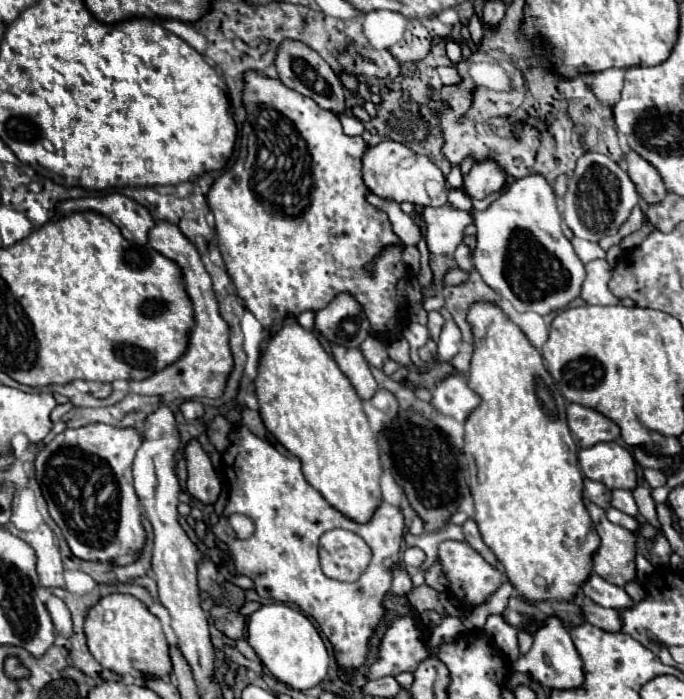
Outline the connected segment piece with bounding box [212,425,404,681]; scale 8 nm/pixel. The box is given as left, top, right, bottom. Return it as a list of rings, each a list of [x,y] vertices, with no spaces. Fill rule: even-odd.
[[[238,425],[230,431],[228,435],[230,439],[230,447],[224,451],[226,455],[226,463],[232,465],[234,475],[236,475],[236,483],[232,485],[230,491],[230,499],[228,505],[224,509],[224,517],[222,521],[218,521],[214,525],[214,535],[218,539],[222,539],[228,545],[230,553],[238,553],[238,561],[236,561],[236,569],[240,575],[246,575],[254,581],[256,585],[256,593],[265,593],[264,596],[271,596],[273,601],[282,601],[282,603],[296,603],[306,615],[312,615],[324,635],[330,639],[330,643],[336,649],[336,659],[340,663],[344,671],[340,671],[340,677],[344,681],[350,679],[350,671],[360,667],[366,661],[366,651],[368,651],[368,639],[374,631],[374,627],[378,625],[378,621],[384,615],[384,609],[380,607],[382,597],[390,591],[390,583],[392,583],[392,571],[390,567],[398,561],[398,549],[404,537],[404,515],[400,511],[400,507],[394,507],[386,501],[382,501],[378,505],[378,509],[374,511],[372,519],[368,523],[356,523],[352,519],[348,519],[344,513],[340,513],[338,509],[334,509],[320,491],[316,491],[302,475],[302,463],[298,457],[286,457],[280,451],[276,451],[276,447],[260,437],[256,437],[248,427]],[[232,513],[240,513],[246,515],[254,521],[256,531],[250,539],[236,539],[226,531],[226,523],[228,523],[228,515]],[[334,527],[342,527],[348,531],[358,533],[368,547],[372,549],[372,561],[366,567],[366,571],[362,573],[362,577],[354,583],[342,583],[342,581],[334,581],[330,577],[326,577],[320,569],[320,561],[318,561],[318,539],[322,533],[334,529]]]

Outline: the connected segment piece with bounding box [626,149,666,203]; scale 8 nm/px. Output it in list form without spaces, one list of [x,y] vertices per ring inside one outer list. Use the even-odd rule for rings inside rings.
[[[632,149],[626,155],[626,163],[628,163],[628,175],[636,183],[638,193],[648,203],[662,201],[666,195],[666,185],[660,173],[656,173],[656,169],[652,169],[652,165],[648,165],[648,161],[644,161],[644,157],[640,157]]]

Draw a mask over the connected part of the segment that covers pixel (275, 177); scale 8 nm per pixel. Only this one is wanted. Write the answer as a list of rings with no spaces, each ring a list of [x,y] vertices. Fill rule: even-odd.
[[[258,71],[244,73],[242,103],[244,103],[244,109],[248,113],[246,119],[250,123],[250,127],[244,127],[242,129],[248,135],[248,155],[246,155],[246,161],[244,161],[244,171],[238,177],[224,177],[222,175],[222,179],[216,179],[214,185],[208,191],[208,207],[212,209],[214,219],[216,219],[218,249],[222,253],[226,271],[232,277],[232,283],[234,283],[234,287],[238,291],[238,297],[244,301],[244,307],[250,313],[254,313],[254,317],[264,325],[264,329],[270,329],[282,317],[286,317],[288,313],[292,313],[292,315],[298,317],[302,311],[308,311],[308,309],[320,311],[320,309],[324,309],[334,299],[334,295],[338,295],[340,291],[350,291],[356,297],[356,301],[364,307],[366,317],[368,317],[368,321],[372,325],[372,333],[398,331],[404,325],[404,321],[406,321],[406,319],[398,319],[398,317],[404,315],[406,309],[408,309],[408,303],[406,303],[406,281],[410,279],[410,273],[408,273],[408,267],[402,263],[402,247],[404,245],[394,235],[386,213],[384,211],[378,211],[376,207],[372,207],[366,201],[368,189],[366,189],[366,185],[362,181],[362,161],[360,161],[362,155],[364,155],[364,151],[366,151],[364,139],[362,137],[348,137],[348,135],[344,135],[342,123],[340,123],[340,119],[332,111],[320,109],[316,105],[316,101],[312,101],[310,97],[304,97],[302,93],[296,93],[294,89],[288,89],[280,79],[264,77]],[[376,255],[380,255],[380,259],[376,261],[376,269],[370,275],[364,269],[364,265],[368,261],[372,261]]]

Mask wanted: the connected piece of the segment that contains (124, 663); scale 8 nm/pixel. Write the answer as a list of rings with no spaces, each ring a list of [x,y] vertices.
[[[110,593],[102,597],[96,605],[88,609],[88,615],[84,619],[84,635],[94,659],[114,673],[164,677],[172,671],[168,641],[164,637],[162,625],[158,617],[152,615],[148,607],[134,595]]]

